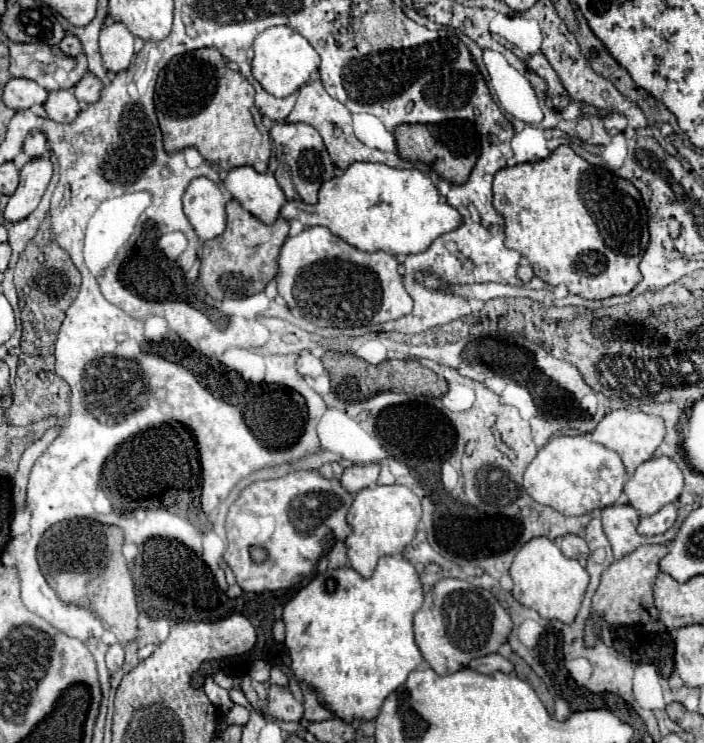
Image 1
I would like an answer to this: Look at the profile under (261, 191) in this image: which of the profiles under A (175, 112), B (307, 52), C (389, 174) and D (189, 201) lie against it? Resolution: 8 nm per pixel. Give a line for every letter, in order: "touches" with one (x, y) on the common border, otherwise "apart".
A: touches (247, 165)
B: apart
C: touches (280, 207)
D: touches (223, 189)

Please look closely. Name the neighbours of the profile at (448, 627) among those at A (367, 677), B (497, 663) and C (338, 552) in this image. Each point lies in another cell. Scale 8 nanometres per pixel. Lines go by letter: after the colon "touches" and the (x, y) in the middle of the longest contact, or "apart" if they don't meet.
A: touches (413, 633)
B: touches (483, 656)
C: apart

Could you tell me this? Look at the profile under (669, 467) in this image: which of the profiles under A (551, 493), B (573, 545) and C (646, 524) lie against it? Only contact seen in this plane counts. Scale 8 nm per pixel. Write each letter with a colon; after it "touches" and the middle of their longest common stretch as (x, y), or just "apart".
A: touches (623, 487)
B: apart
C: touches (651, 514)

